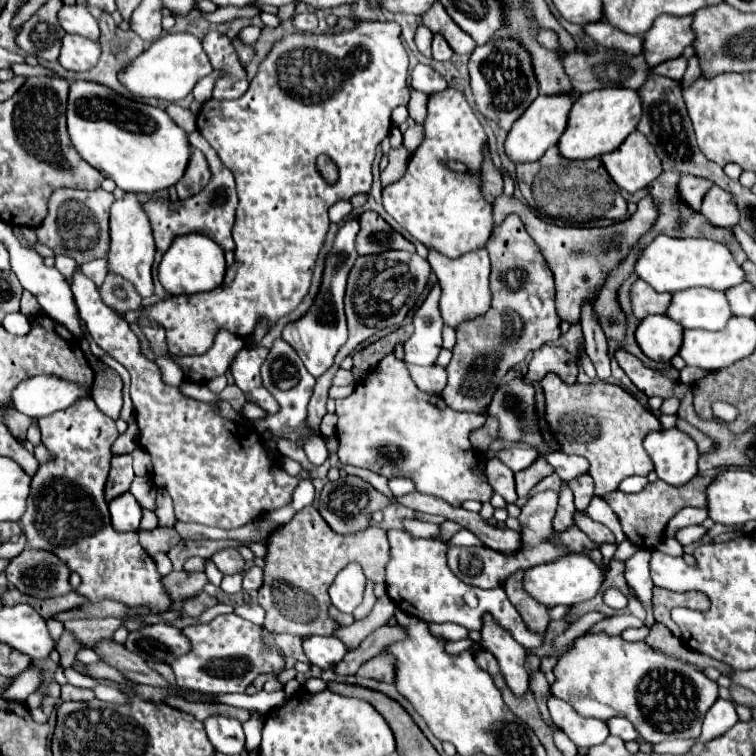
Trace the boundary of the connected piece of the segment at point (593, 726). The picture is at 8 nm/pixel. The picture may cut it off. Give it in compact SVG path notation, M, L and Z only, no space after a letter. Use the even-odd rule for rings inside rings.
M550 696L548 710L550 710L552 722L558 728L562 728L580 750L588 750L588 748L604 742L610 734L606 722L602 722L598 718L584 718L584 716L576 714L576 710L572 710L572 706L568 702L564 702L556 696Z

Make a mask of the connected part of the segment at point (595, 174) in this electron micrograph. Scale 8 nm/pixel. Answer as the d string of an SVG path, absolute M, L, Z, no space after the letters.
M552 146L546 150L546 154L540 160L518 164L516 182L528 206L536 210L536 214L542 218L574 220L580 224L580 222L588 222L596 218L624 220L628 216L626 200L622 198L620 188L612 182L600 158L566 160L560 156L558 146Z

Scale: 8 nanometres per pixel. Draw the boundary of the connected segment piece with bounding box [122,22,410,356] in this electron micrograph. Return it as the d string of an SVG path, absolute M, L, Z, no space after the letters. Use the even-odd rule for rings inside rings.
M358 22L358 26L354 30L332 34L332 36L312 34L312 32L294 32L294 34L282 36L272 46L272 50L266 54L266 58L260 62L258 74L252 78L250 88L246 90L246 94L242 98L238 98L238 100L222 100L222 102L214 100L214 98L206 100L202 104L200 112L198 112L198 130L208 140L208 144L218 152L222 164L232 170L232 174L236 178L238 198L240 198L240 204L238 204L238 210L236 210L236 224L234 224L234 230L232 230L234 242L236 242L234 264L228 268L224 282L218 288L210 290L210 292L200 292L200 294L192 294L192 296L188 296L188 294L186 296L170 296L166 300L160 300L154 306L142 308L142 312L134 312L134 314L128 312L122 318L128 320L128 322L136 322L138 318L148 316L148 318L160 322L166 328L166 342L168 342L168 346L172 346L172 354L190 356L190 354L204 354L212 346L212 340L214 340L214 334L216 334L218 328L226 328L226 330L230 330L232 334L236 334L240 338L248 338L248 336L252 336L252 330L256 328L260 318L268 318L268 330L270 330L272 326L276 326L276 322L282 316L296 310L298 304L306 298L306 294L310 290L312 270L316 266L316 258L318 258L318 254L320 254L320 250L324 246L324 240L326 240L326 232L328 232L328 224L330 224L328 208L338 200L348 200L354 194L368 194L370 192L370 186L372 186L372 162L374 162L374 156L376 156L376 146L390 132L390 126L392 126L390 114L392 114L392 110L396 106L408 104L408 98L410 98L406 78L408 78L408 52L402 46L402 40L400 40L400 26L396 22ZM320 154L330 156L338 166L340 178L338 178L338 182L334 186L326 184L324 178L316 170L316 158Z

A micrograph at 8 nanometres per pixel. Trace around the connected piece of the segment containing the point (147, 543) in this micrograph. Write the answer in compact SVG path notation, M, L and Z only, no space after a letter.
M158 526L158 528L148 530L148 532L138 530L138 538L150 556L154 556L158 552L168 552L172 546L176 546L180 542L178 532L174 528L168 528L168 526Z

